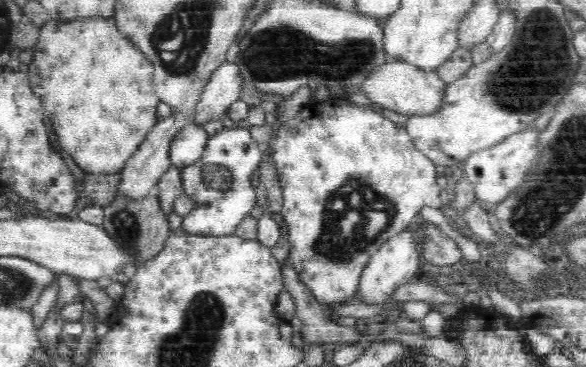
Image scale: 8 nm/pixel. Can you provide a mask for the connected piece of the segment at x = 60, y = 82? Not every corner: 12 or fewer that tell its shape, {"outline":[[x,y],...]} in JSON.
{"outline":[[113,17],[49,18],[28,78],[60,147],[120,174],[157,124]]}

